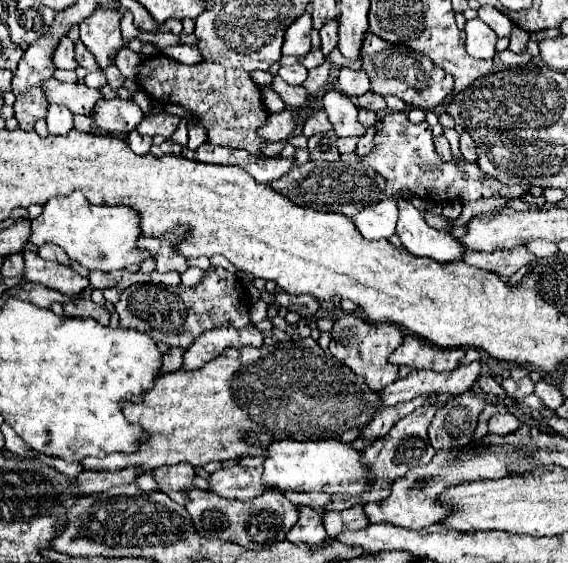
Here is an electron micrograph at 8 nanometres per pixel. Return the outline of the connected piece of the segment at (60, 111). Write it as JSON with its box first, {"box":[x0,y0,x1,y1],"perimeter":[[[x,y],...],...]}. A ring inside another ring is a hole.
{"box":[46,104,74,134],"perimeter":[[[50,104],[46,112],[46,124],[50,134],[68,134],[74,128],[72,112],[58,104]]]}

